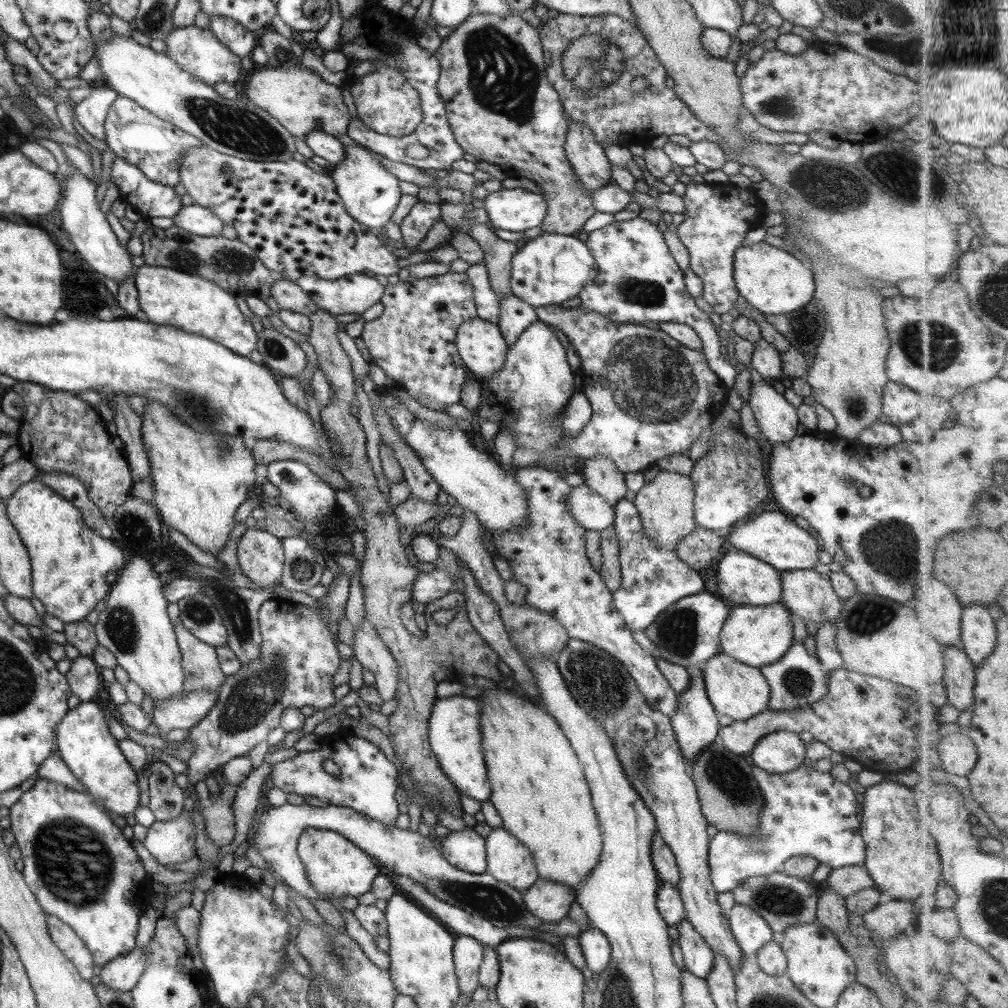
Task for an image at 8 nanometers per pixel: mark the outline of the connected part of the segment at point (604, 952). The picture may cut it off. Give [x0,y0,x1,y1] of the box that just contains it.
[579,927,611,973]

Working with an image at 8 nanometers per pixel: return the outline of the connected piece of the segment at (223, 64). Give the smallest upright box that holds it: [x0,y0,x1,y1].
[164,24,241,86]

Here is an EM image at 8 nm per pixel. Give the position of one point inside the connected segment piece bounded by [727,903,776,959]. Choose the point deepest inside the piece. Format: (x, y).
(751, 931)

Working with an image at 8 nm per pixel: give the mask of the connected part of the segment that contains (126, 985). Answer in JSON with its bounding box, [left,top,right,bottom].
[101,947,148,992]

